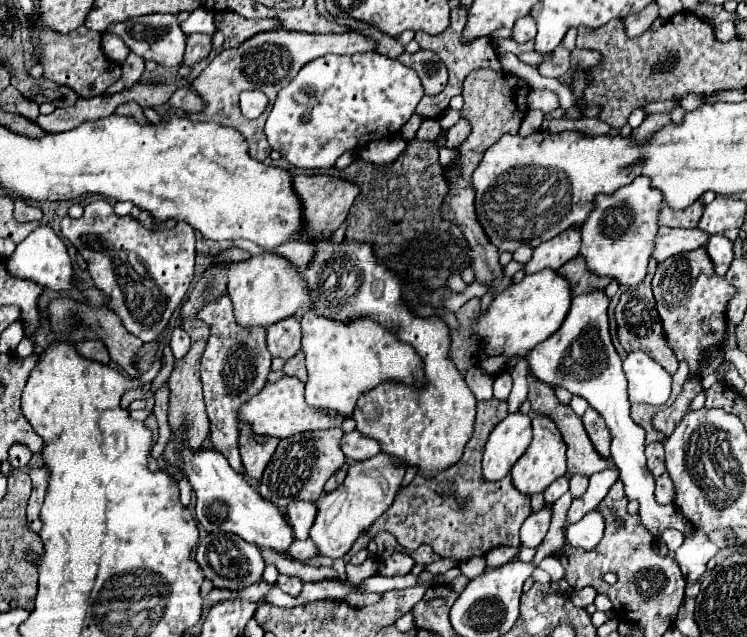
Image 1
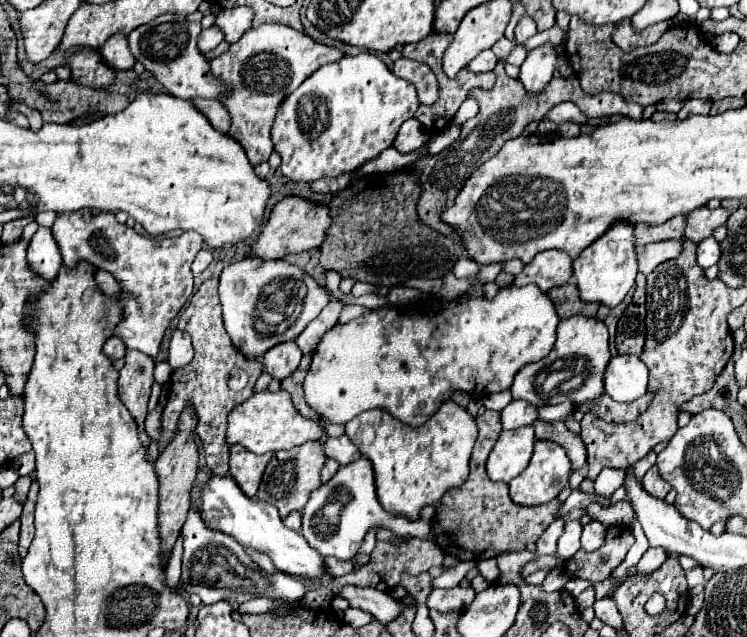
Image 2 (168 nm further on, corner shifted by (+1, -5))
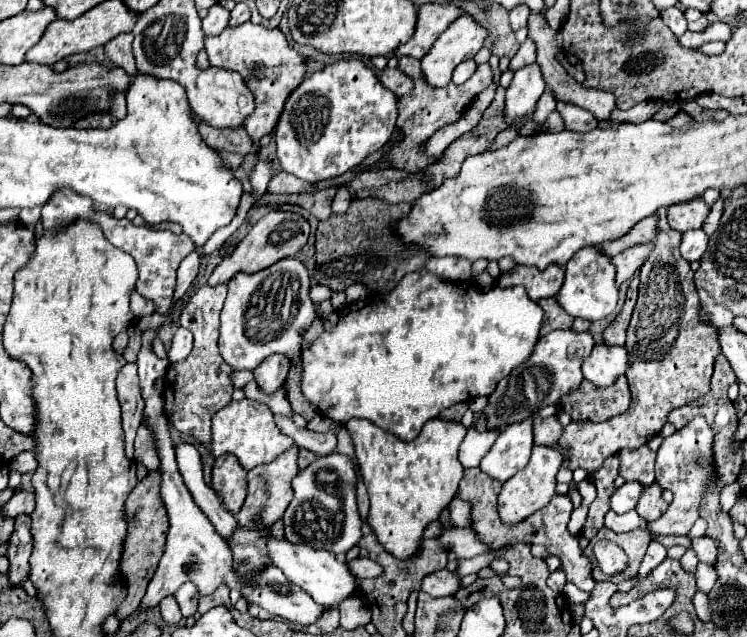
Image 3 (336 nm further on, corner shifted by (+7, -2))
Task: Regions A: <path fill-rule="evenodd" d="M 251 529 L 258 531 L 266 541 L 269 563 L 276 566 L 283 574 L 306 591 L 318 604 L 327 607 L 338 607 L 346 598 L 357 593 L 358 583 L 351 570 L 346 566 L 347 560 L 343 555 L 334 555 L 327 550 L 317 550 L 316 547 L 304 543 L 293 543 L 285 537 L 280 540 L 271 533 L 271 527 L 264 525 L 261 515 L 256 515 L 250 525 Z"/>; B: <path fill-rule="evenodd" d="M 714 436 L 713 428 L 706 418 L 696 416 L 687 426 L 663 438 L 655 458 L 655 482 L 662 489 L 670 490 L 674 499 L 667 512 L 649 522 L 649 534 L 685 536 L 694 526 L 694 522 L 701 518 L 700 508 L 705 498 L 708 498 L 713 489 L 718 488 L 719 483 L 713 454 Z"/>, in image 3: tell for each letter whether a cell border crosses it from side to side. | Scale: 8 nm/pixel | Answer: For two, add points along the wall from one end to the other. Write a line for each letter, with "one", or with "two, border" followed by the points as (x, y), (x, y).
A: one
B: one

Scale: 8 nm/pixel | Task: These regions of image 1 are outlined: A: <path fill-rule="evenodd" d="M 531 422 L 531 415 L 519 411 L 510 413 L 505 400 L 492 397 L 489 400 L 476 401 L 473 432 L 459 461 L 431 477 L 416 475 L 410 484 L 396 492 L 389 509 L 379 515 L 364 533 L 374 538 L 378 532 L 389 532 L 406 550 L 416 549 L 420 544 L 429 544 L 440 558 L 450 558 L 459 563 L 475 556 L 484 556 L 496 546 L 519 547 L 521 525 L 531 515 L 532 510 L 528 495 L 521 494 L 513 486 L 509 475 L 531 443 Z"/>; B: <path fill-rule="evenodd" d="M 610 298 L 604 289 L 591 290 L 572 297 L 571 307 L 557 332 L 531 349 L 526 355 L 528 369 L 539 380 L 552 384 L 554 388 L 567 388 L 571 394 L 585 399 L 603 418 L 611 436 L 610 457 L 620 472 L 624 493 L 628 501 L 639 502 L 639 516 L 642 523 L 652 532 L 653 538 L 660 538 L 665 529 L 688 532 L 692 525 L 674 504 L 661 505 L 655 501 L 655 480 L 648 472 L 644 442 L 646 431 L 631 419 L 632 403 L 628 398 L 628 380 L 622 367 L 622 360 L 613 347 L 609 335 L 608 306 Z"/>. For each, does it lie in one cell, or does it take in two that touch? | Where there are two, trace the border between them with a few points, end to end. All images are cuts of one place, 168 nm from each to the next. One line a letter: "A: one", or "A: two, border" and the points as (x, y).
A: two, border (509, 413), (488, 433), (481, 457), (481, 474), (485, 479), (494, 481), (508, 476)
B: one

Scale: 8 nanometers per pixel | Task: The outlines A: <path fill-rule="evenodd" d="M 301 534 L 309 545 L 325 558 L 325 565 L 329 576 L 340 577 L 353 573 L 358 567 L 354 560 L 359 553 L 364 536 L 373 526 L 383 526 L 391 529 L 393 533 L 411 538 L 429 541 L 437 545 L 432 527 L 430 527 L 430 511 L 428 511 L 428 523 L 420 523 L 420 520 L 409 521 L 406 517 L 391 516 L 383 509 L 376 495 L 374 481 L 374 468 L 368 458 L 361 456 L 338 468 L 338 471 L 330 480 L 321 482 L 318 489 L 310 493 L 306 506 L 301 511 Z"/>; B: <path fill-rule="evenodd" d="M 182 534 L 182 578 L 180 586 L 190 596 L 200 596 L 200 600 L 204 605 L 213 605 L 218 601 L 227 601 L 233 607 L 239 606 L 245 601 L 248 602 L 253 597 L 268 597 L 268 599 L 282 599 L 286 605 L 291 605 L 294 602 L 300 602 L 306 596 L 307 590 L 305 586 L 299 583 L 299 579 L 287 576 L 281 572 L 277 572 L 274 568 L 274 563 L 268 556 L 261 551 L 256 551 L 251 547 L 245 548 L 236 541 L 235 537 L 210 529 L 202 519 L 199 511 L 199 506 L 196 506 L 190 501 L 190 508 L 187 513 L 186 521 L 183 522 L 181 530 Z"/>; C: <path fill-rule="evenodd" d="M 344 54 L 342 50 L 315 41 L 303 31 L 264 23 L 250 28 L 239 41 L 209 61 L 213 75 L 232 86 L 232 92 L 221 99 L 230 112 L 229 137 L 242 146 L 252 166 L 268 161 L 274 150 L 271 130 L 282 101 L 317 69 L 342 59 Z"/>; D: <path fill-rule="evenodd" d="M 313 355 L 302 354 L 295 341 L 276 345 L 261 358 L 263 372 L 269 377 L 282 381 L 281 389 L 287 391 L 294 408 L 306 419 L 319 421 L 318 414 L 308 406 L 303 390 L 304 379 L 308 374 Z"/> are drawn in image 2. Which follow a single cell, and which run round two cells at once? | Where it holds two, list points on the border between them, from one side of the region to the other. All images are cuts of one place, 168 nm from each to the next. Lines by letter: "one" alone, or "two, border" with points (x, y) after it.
A: two, border (325, 558), (333, 556), (341, 560), (353, 559)
B: two, border (245, 548), (245, 553), (259, 568), (270, 573), (277, 572)
C: one
D: two, border (303, 354), (295, 369), (282, 381)

